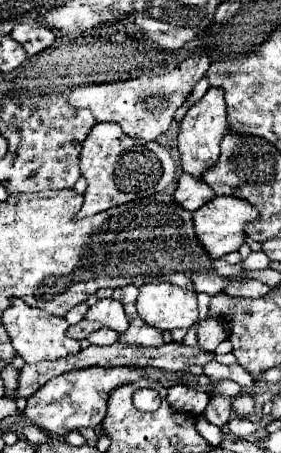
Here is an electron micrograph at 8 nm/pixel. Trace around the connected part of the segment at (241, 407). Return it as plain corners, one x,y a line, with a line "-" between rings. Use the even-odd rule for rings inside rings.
240,394
232,400
232,412
240,418
250,418
256,410
256,396
254,394

